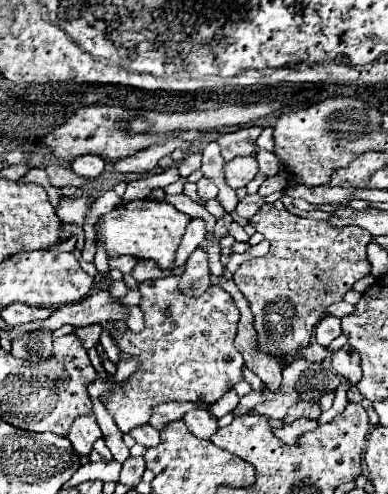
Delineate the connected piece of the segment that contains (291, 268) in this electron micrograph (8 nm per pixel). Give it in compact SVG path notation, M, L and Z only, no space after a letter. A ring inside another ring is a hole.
M263 205L249 223L269 239L271 249L265 257L245 261L235 271L233 281L251 305L259 351L283 359L289 365L309 345L313 329L327 315L327 309L343 301L345 293L371 273L367 259L371 235L357 225L335 227L329 221L305 219L287 209L275 209L273 205ZM283 329L287 329L287 341L273 341L283 335Z

